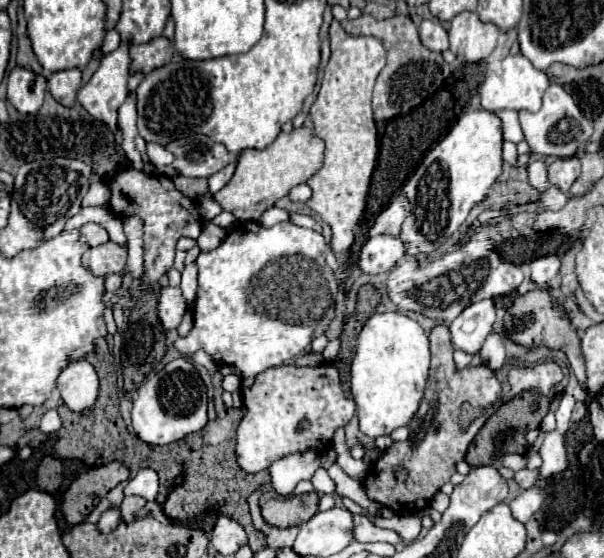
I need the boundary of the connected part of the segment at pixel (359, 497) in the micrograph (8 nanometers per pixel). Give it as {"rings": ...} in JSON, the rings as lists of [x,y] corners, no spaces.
{"rings":[[[336,463],[328,469],[328,475],[336,481],[336,493],[338,493],[340,497],[348,497],[348,499],[352,499],[354,503],[358,503],[360,507],[364,507],[366,511],[370,511],[372,515],[378,515],[376,509],[372,509],[372,503],[370,503],[370,499],[366,497],[366,491],[364,491],[362,483],[354,481],[352,477],[348,477]]]}

